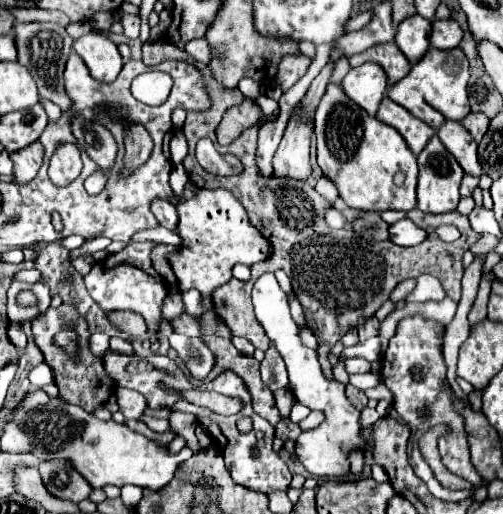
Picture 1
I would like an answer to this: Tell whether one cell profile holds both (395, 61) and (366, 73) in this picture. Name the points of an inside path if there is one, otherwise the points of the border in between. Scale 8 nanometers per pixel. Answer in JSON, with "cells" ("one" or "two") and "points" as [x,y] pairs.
{"cells":"two","points":[[350,67],[361,66],[361,64],[368,61],[376,62],[387,75],[388,87]]}

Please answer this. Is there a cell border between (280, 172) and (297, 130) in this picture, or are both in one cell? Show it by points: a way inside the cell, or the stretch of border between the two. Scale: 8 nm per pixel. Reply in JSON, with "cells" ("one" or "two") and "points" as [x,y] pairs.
{"cells":"one","points":[[280,166]]}

